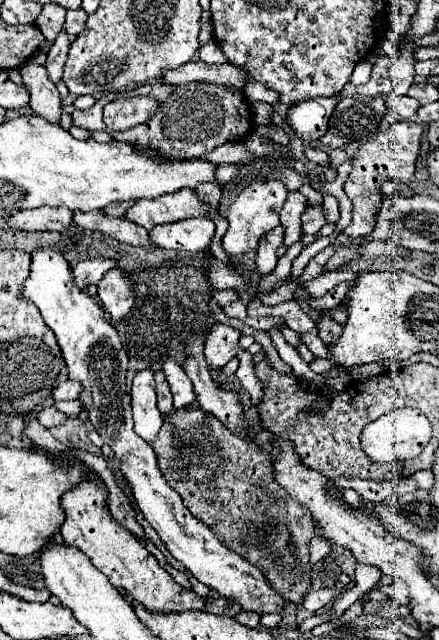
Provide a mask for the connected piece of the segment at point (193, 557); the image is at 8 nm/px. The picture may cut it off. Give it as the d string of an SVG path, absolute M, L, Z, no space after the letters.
M36 249L32 253L32 271L24 281L22 295L26 301L40 309L44 323L54 331L68 367L68 377L84 385L80 401L88 409L90 423L100 433L102 441L116 453L120 471L130 483L144 519L156 529L168 553L180 561L200 583L208 585L222 597L238 601L242 609L258 613L280 613L288 601L270 587L268 579L256 565L230 551L184 507L180 495L162 477L152 447L134 433L130 395L126 391L128 355L118 337L118 331L106 321L104 309L94 301L94 297L90 297L74 283L72 265L58 251Z

